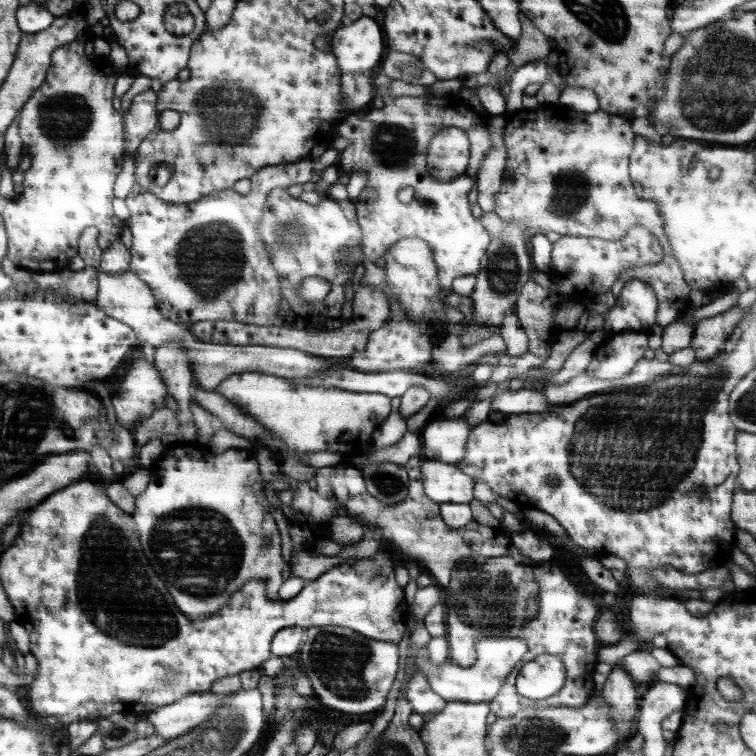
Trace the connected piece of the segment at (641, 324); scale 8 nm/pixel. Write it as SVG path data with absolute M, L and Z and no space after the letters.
M644 281L627 282L614 307L605 314L609 333L648 333L657 324L658 297L655 289Z

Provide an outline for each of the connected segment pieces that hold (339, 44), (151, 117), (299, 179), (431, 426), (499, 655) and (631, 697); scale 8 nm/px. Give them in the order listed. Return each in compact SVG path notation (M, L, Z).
M364 17L349 25L342 25L331 39L331 49L339 60L342 74L368 74L368 70L380 64L384 48L384 32L372 17Z
M151 89L134 96L124 119L124 132L128 132L125 150L135 154L139 144L159 126L158 94Z
M328 148L316 160L308 158L296 160L293 164L262 168L250 178L251 189L246 195L226 189L214 193L216 196L203 196L195 203L170 204L137 184L125 198L130 211L126 226L133 236L130 267L151 288L158 311L166 319L185 326L192 323L202 326L204 320L234 320L256 326L276 324L280 306L285 300L282 295L283 282L259 229L268 193L276 187L286 189L309 182L314 172L322 172L336 164L338 154L336 149Z
M464 416L456 419L433 417L420 431L424 459L458 464L464 459L470 429L472 426Z
M490 636L478 640L475 645L477 651L476 663L468 668L455 662L447 661L442 664L432 664L428 648L420 648L415 655L414 672L422 671L432 687L432 691L440 695L446 702L484 702L489 703L497 694L504 683L508 682L508 676L515 670L515 666L523 661L527 654L527 642L524 638L498 638Z
M616 664L613 665L601 692L612 708L612 720L616 720L619 725L620 732L623 733L621 741L624 743L631 729L636 727L632 724L636 721L640 695L636 691L635 682L622 666Z

